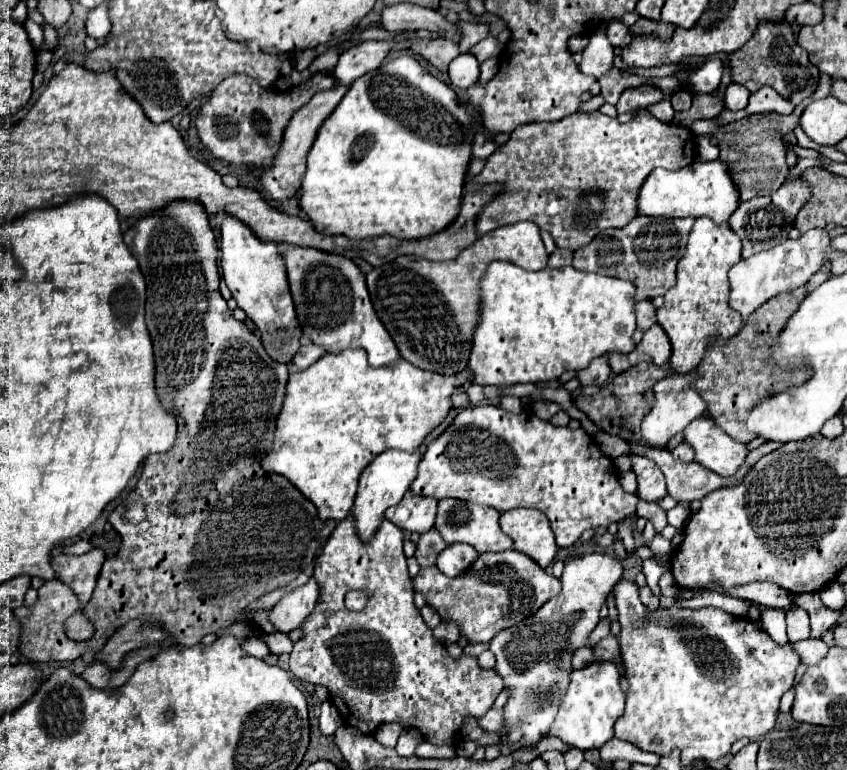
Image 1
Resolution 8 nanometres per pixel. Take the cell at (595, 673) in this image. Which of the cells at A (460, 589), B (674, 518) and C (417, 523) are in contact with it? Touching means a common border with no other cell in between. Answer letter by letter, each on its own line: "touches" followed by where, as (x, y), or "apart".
A: apart
B: apart
C: apart

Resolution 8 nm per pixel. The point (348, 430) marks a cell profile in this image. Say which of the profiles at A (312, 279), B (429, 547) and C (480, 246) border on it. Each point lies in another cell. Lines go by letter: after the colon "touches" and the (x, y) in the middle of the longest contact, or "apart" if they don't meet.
A: touches (366, 356)
B: apart
C: touches (429, 370)

